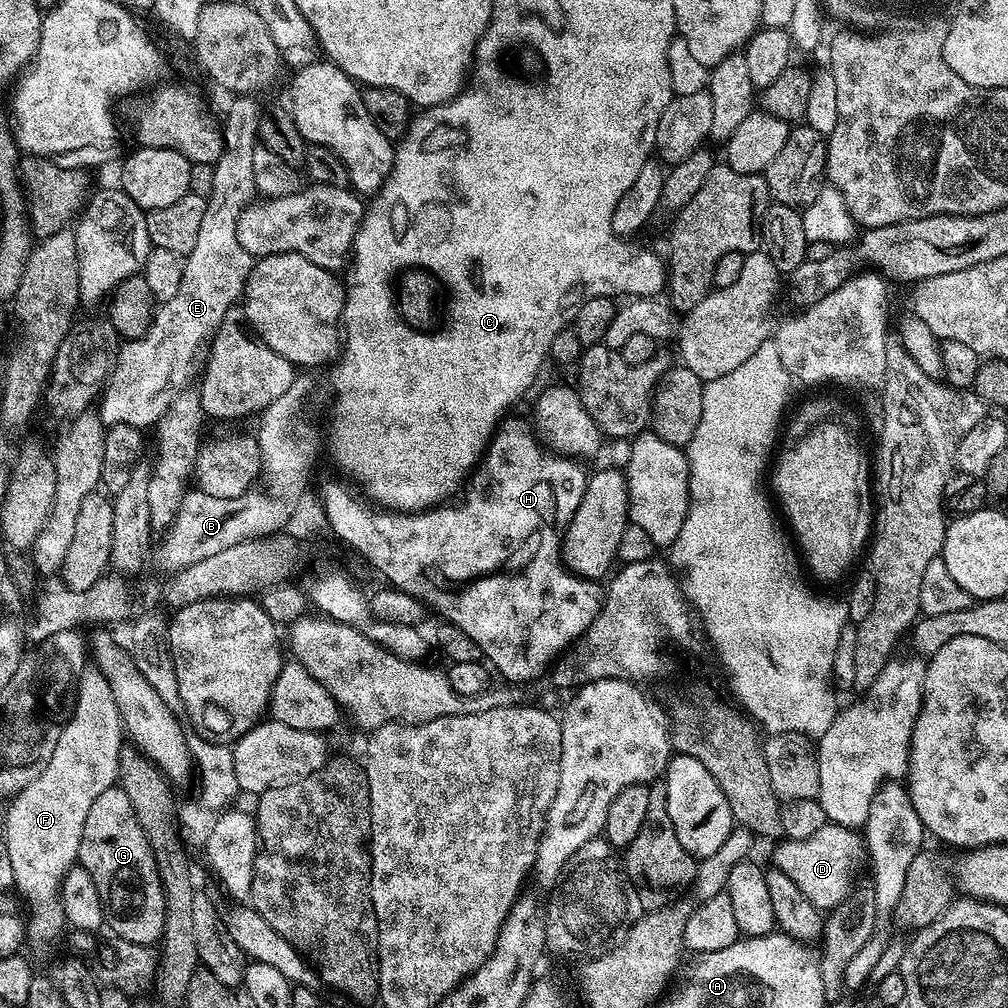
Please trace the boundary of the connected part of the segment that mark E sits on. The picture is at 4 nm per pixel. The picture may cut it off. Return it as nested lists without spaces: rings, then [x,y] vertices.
[[[240,94],[228,108],[228,117],[223,117],[224,151],[220,153],[218,162],[213,167],[213,189],[207,198],[206,214],[202,214],[202,226],[198,229],[198,238],[194,241],[194,250],[184,261],[182,286],[178,286],[178,294],[170,298],[170,302],[160,304],[155,309],[152,325],[148,333],[140,340],[129,340],[119,345],[116,363],[112,366],[112,375],[104,385],[98,400],[98,415],[106,426],[113,424],[129,424],[141,430],[148,430],[160,419],[161,409],[165,407],[165,397],[160,397],[167,388],[180,390],[192,376],[192,363],[196,355],[205,347],[206,341],[215,333],[216,327],[224,320],[227,312],[233,311],[232,303],[239,301],[244,295],[244,284],[252,273],[254,257],[238,242],[236,222],[241,212],[253,203],[257,195],[254,186],[254,150],[258,143],[260,131],[261,105],[252,101],[248,94]]]

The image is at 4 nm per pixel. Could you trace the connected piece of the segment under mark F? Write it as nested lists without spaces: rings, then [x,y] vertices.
[[[85,667],[76,687],[72,717],[62,730],[62,738],[58,738],[58,746],[54,746],[54,754],[50,754],[46,770],[34,783],[19,789],[4,816],[2,838],[10,850],[10,866],[14,866],[14,888],[28,903],[26,940],[40,952],[54,947],[66,929],[60,897],[64,876],[80,855],[82,826],[86,826],[90,806],[94,806],[102,790],[117,783],[119,750],[125,740],[110,682],[99,668]]]

